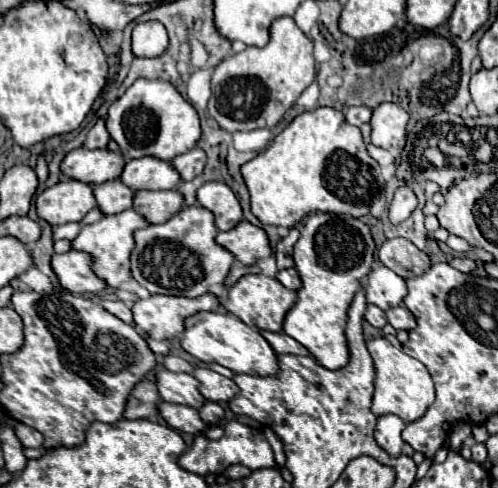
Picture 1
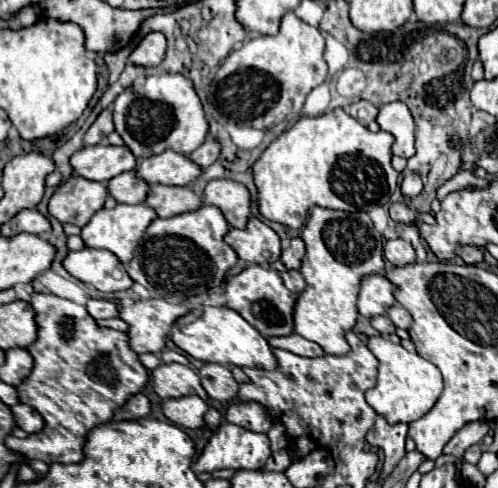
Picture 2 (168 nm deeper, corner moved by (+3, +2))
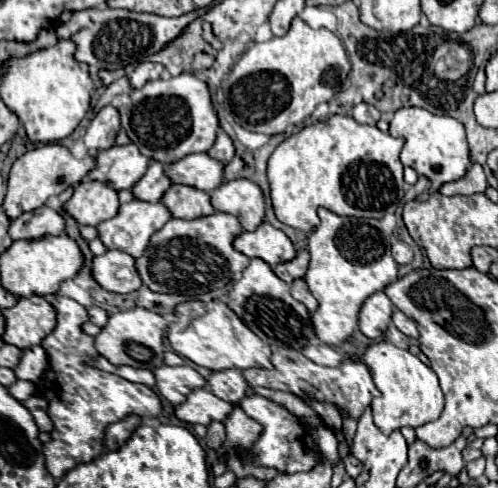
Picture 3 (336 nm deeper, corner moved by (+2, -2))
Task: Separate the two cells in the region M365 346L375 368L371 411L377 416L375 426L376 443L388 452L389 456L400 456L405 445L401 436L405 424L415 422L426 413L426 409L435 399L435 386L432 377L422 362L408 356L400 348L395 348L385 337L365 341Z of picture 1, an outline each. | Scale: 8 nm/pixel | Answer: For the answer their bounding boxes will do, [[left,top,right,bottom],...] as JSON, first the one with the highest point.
[[365,337,435,424],[375,414,405,456]]

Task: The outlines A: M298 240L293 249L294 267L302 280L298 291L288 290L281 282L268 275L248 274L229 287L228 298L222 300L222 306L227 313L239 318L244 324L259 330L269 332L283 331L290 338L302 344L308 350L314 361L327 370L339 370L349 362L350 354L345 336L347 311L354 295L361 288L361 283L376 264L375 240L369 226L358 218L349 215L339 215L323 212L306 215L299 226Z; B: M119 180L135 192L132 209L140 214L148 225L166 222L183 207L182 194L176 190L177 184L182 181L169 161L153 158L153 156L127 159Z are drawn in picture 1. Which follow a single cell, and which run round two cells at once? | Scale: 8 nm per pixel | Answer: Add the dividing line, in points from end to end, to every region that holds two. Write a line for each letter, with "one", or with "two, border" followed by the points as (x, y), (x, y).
A: two, border (297, 291), (294, 303), (283, 317), (282, 330)
B: two, border (175, 190), (172, 188), (162, 190), (139, 189), (135, 192)

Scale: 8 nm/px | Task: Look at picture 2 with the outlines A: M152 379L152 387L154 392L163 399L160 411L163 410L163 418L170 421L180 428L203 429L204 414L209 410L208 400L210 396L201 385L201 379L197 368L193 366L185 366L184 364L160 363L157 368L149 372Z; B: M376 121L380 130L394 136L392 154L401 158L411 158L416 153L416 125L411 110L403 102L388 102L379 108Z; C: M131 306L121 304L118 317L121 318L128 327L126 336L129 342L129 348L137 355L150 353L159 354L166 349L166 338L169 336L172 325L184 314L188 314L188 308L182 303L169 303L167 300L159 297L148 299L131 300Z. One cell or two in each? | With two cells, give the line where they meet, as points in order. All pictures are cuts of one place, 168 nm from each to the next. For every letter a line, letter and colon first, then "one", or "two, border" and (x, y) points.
A: two, border (163, 399), (195, 393), (207, 401)
B: one
C: one

